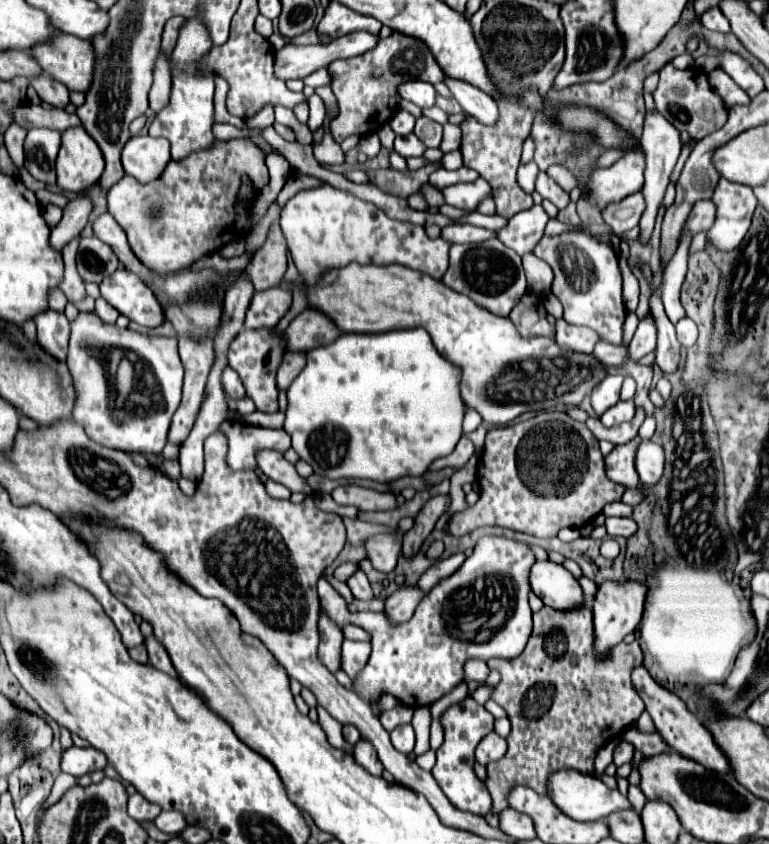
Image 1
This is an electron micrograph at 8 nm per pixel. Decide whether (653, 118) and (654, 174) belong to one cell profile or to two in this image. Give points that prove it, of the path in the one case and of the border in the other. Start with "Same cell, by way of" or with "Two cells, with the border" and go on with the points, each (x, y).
Same cell, by way of (655, 135)

